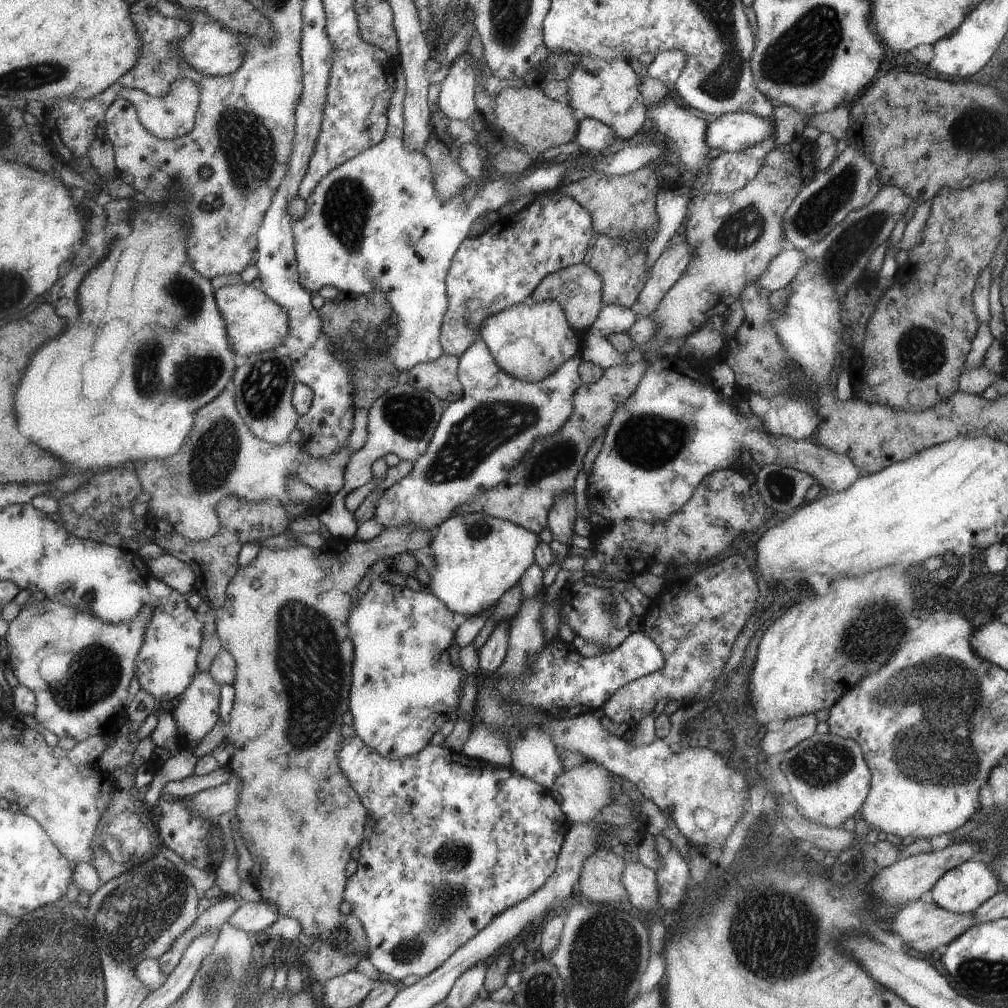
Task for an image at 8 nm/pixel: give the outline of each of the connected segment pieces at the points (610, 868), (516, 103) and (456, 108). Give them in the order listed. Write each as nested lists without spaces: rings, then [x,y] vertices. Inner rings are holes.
[[[608,851],[588,856],[577,879],[582,899],[608,905],[610,902],[628,900],[623,871],[624,863],[619,855]]]
[[[541,86],[505,87],[494,96],[494,122],[498,128],[519,144],[524,144],[533,155],[545,149],[575,141],[579,122],[571,118],[572,108],[557,99],[544,95]]]
[[[462,51],[454,58],[448,74],[441,81],[436,102],[436,108],[449,120],[467,122],[476,110],[473,103],[476,74],[471,55],[467,51]]]

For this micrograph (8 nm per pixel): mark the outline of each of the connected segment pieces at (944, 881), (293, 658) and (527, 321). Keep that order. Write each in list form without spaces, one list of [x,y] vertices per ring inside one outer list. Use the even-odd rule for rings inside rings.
[[[980,859],[947,869],[930,888],[931,900],[954,913],[970,913],[997,892],[997,880]]]
[[[406,523],[398,527],[384,528],[377,536],[366,541],[353,540],[331,540],[323,547],[312,549],[305,545],[295,545],[288,549],[270,549],[260,547],[257,555],[248,564],[237,567],[236,573],[229,579],[224,603],[213,610],[215,634],[217,634],[221,650],[227,651],[236,661],[236,678],[233,682],[234,699],[230,719],[228,722],[230,733],[225,742],[233,746],[233,755],[225,764],[225,769],[230,777],[240,780],[240,792],[236,798],[236,817],[238,818],[239,830],[244,844],[254,862],[249,873],[254,887],[259,890],[260,898],[267,905],[275,907],[279,917],[297,920],[305,936],[315,936],[318,940],[333,942],[337,947],[346,944],[346,934],[342,927],[344,915],[339,911],[339,904],[343,901],[345,878],[345,864],[349,860],[349,854],[353,848],[361,844],[365,830],[363,824],[368,818],[368,811],[360,800],[359,794],[355,792],[351,782],[344,775],[339,765],[339,752],[343,746],[343,738],[339,733],[342,722],[341,716],[345,714],[348,705],[348,692],[351,686],[351,664],[354,655],[354,644],[347,638],[348,616],[352,608],[360,602],[360,593],[355,589],[367,568],[371,567],[377,560],[388,561],[389,558],[401,553],[418,550],[430,542],[433,531],[424,531],[416,527],[414,523]],[[253,676],[261,676],[263,682],[253,682]]]
[[[542,300],[529,306],[519,303],[488,316],[488,319],[480,324],[480,339],[487,345],[499,368],[519,380],[535,382],[548,377],[573,355],[579,354],[581,335],[571,328],[557,301]]]

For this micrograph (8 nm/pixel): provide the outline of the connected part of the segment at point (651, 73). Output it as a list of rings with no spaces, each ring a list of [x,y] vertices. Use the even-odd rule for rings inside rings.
[[[681,49],[661,51],[646,66],[647,73],[644,77],[660,80],[666,85],[672,85],[679,76],[681,69],[686,65],[686,60],[687,55]]]

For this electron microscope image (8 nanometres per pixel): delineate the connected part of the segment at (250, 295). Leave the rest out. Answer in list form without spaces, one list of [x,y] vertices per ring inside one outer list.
[[[243,282],[225,285],[216,290],[216,303],[225,320],[227,338],[234,353],[248,357],[281,347],[287,336],[287,313],[261,289]]]

